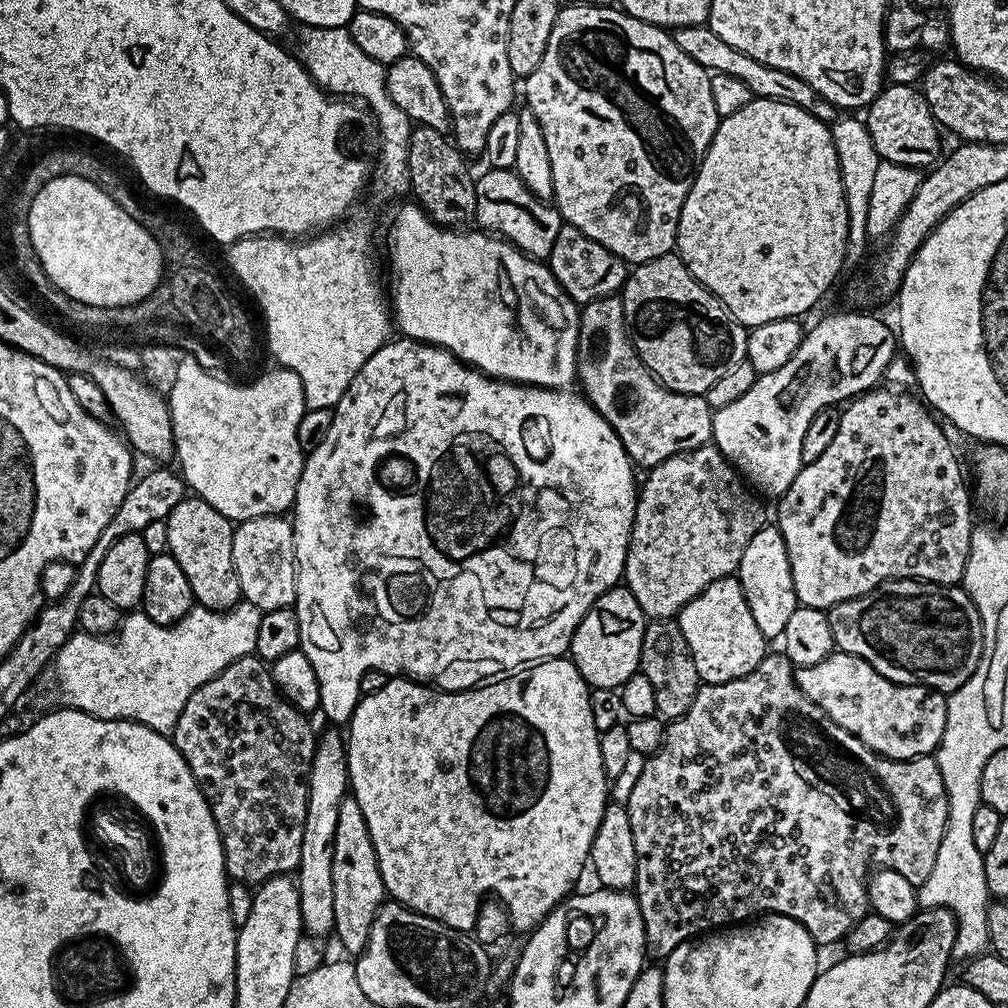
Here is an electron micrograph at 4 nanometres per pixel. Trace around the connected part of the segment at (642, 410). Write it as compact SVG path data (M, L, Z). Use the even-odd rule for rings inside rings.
M619 295L598 298L580 308L578 346L576 347L576 380L581 384L583 395L606 423L613 428L632 460L633 465L647 470L674 458L679 452L701 448L712 439L713 409L703 395L685 396L683 392L670 390L661 384L652 371L636 354L636 347L624 325L624 302Z

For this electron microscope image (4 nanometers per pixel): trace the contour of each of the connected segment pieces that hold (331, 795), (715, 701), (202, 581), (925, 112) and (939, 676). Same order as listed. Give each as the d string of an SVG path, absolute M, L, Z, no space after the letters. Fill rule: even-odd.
M328 726L318 736L310 766L302 858L294 873L296 889L300 891L304 932L312 938L324 938L334 929L334 830L338 830L338 810L349 792L346 736L339 727Z
M782 654L765 655L757 668L734 682L701 683L690 710L665 727L664 743L645 759L642 774L638 774L638 782L634 782L634 790L630 790L626 807L630 814L630 830L634 834L634 850L638 858L634 895L642 910L644 943L649 953L657 952L660 958L668 956L670 950L682 942L761 914L794 918L818 946L836 944L839 940L841 943L848 931L870 911L866 883L870 869L873 866L889 868L902 874L906 882L917 886L926 882L926 878L930 878L930 870L934 870L934 858L938 854L938 846L942 846L942 834L948 821L948 795L942 770L938 770L935 759L932 756L921 756L914 760L888 760L870 750L870 746L854 738L854 734L842 730L842 726L835 724L818 705L806 698L806 694L802 694L796 685L794 665ZM859 800L864 803L864 816L859 816L852 809L852 804Z
M195 494L189 495L182 502L178 502L178 506L174 506L167 521L168 552L178 562L178 566L182 566L182 574L186 574L186 582L190 582L193 601L199 607L209 608L215 612L227 612L235 604L241 603L238 574L234 570L233 521L227 520L218 510L214 510L214 506L210 506Z
M889 83L881 88L866 109L866 123L870 130L870 138L874 138L874 150L878 150L881 160L924 170L941 159L942 132L919 87Z
M887 580L885 584L878 585L873 592L862 594L853 600L847 600L841 604L835 604L833 608L827 609L830 630L832 631L833 645L841 652L849 652L874 666L878 674L890 678L895 684L921 684L927 688L932 688L936 692L951 694L956 692L964 685L974 674L978 662L982 658L984 649L984 627L980 621L978 610L974 602L968 597L968 593L960 586L949 586L947 584L925 584L922 580Z

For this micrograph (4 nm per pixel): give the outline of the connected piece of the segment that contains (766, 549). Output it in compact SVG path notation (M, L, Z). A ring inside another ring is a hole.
M765 526L750 538L750 546L746 546L746 554L742 554L742 562L738 569L738 579L742 586L742 594L746 594L746 606L750 606L750 614L754 614L754 622L758 630L766 638L783 637L786 621L798 606L794 578L790 574L790 558L786 554L786 542L780 529Z

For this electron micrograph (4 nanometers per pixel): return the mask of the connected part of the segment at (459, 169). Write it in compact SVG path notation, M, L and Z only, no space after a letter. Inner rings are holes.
M413 127L408 143L408 186L411 195L416 195L413 196L415 203L435 224L444 228L460 230L476 219L476 181L464 160L467 160L465 153L445 133Z

